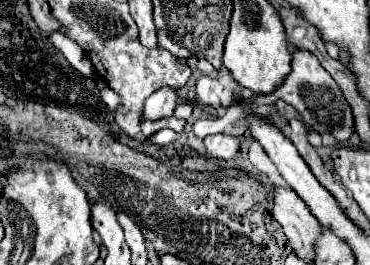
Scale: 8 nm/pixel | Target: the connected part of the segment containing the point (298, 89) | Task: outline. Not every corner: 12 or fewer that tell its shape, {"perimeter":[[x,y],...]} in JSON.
{"perimeter":[[294,48],[292,72],[248,102],[292,104],[302,122],[346,142],[352,110],[308,50]]}

